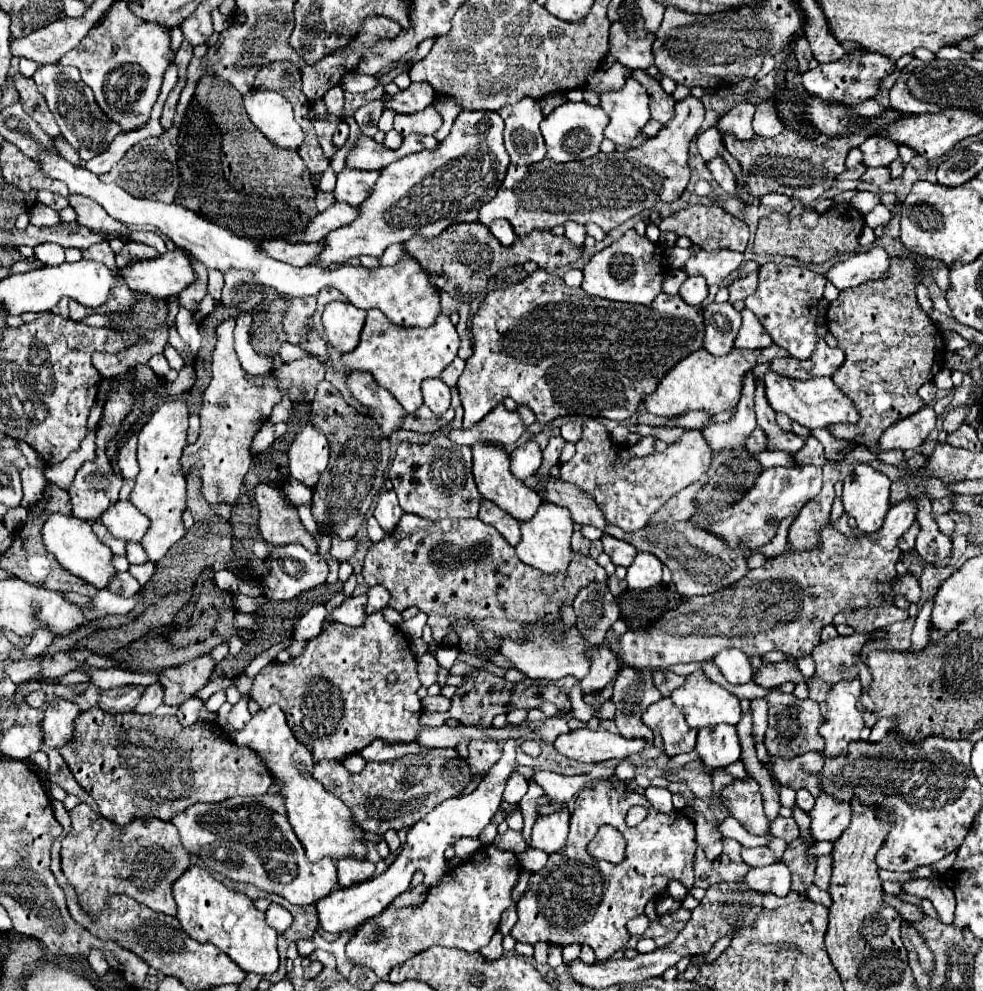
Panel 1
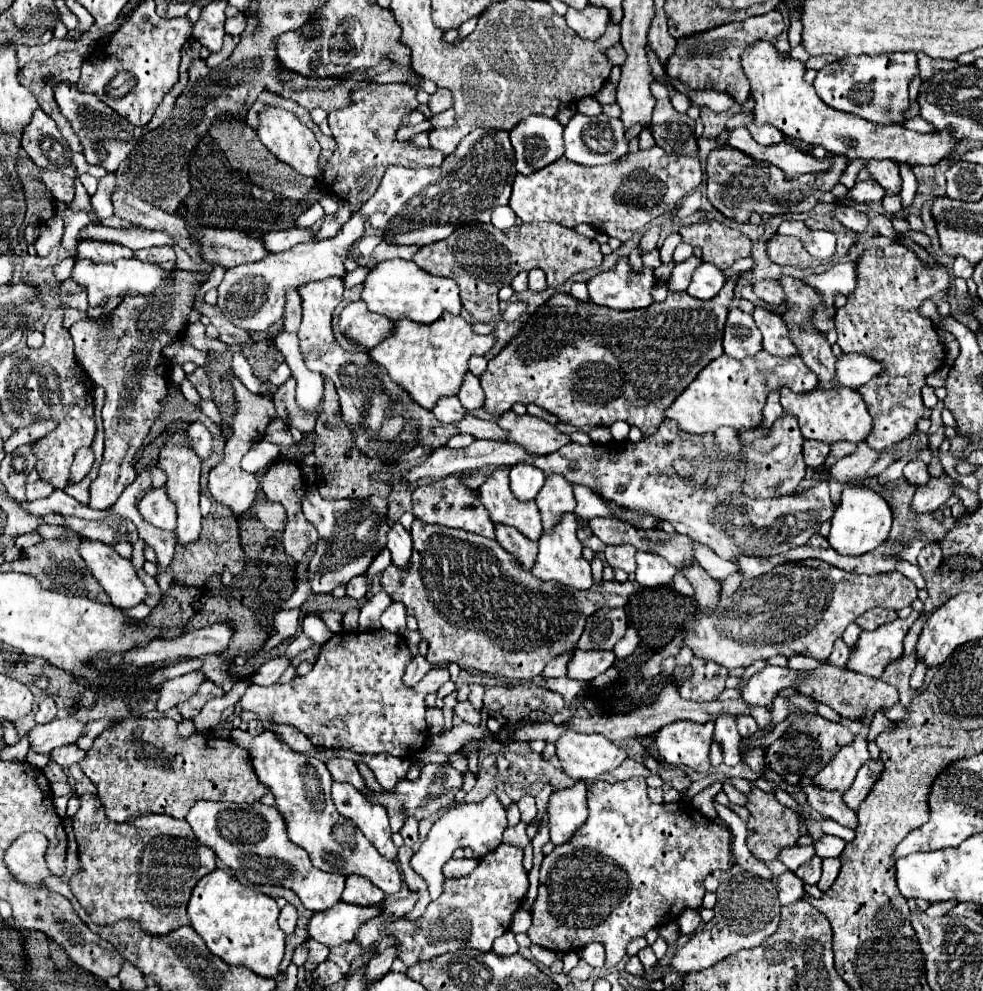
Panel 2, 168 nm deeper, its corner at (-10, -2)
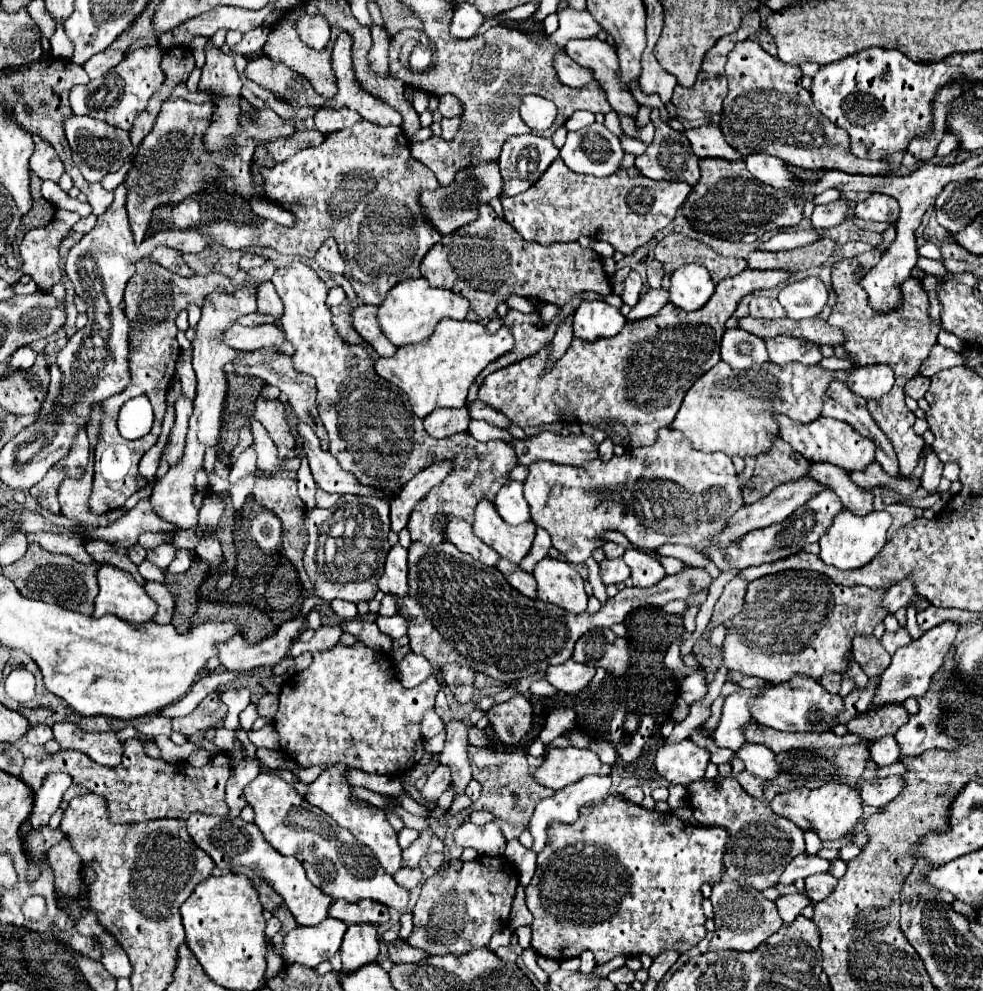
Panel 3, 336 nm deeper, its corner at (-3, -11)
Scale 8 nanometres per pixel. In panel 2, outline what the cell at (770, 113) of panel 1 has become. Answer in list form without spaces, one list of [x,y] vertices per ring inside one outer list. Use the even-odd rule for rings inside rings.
[[[749,122],[749,132],[753,136],[753,140],[761,146],[771,146],[771,144],[779,144],[783,142],[783,134],[777,128],[769,128],[769,126],[755,126]]]

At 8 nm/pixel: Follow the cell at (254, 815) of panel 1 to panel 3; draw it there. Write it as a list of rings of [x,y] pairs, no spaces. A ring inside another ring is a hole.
[[[192,813],[186,821],[188,833],[192,835],[194,843],[206,851],[218,869],[232,869],[232,867],[248,867],[252,869],[262,881],[266,881],[288,905],[292,915],[296,917],[298,925],[316,925],[328,917],[328,909],[332,905],[332,897],[320,893],[304,873],[304,867],[294,857],[284,857],[276,853],[276,849],[268,847],[264,835],[254,823],[246,823],[240,817],[214,817],[204,813]]]

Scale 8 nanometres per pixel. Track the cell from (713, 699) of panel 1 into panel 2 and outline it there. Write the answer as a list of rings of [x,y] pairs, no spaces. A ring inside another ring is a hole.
[[[737,716],[737,726],[739,726],[739,734],[743,738],[753,736],[757,732],[757,724],[755,724],[753,716]]]

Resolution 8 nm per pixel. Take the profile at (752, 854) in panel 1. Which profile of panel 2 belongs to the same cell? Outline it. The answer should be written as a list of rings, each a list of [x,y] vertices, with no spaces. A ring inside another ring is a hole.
[[[795,846],[795,848],[785,848],[785,850],[781,852],[781,862],[783,862],[791,872],[795,872],[801,864],[809,862],[813,856],[815,856],[815,848],[813,848],[813,846]]]

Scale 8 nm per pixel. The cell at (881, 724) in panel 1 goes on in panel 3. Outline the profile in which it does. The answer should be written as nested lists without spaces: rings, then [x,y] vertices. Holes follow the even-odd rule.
[[[886,777],[886,779],[866,779],[860,787],[862,805],[884,807],[892,801],[904,787],[902,777]]]

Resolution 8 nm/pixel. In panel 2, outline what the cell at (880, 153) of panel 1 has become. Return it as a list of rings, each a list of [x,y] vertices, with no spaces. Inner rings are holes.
[[[871,160],[867,164],[871,176],[875,178],[877,184],[885,190],[885,194],[899,194],[901,190],[901,176],[899,176],[899,166],[891,160]]]

